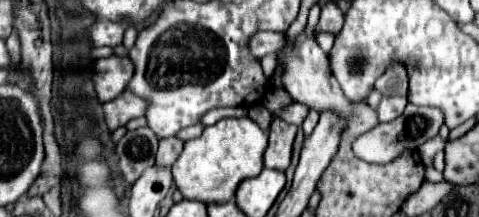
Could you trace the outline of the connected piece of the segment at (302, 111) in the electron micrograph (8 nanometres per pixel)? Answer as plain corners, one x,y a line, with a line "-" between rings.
290,102
288,106
284,106
284,108
282,108
280,112
276,112
274,116
278,116
278,118
284,118
286,122
300,126
300,124
304,122
306,114
308,114
308,106
302,106
300,102

